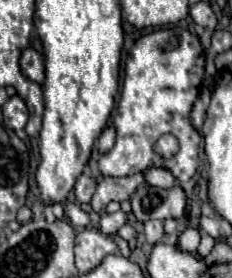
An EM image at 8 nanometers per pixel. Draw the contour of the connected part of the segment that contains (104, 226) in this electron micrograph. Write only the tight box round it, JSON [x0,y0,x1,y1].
[98,211,126,237]

